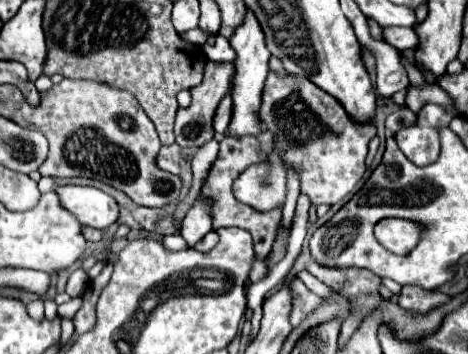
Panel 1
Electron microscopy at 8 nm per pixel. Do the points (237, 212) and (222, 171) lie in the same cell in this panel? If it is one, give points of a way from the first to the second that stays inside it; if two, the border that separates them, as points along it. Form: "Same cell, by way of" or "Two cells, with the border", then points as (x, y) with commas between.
Same cell, by way of (234, 210)

